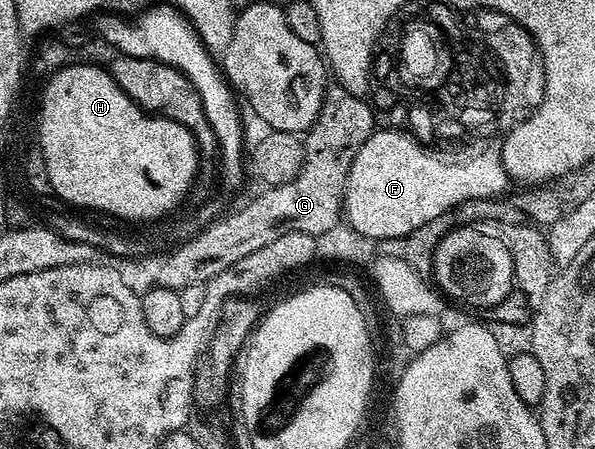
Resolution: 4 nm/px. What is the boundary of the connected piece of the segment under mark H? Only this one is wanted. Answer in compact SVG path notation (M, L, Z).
M75 64L65 66L49 79L50 82L46 88L41 91L40 96L46 99L45 114L41 120L42 137L39 138L38 146L43 156L43 162L46 165L48 180L50 181L53 193L64 201L71 202L74 206L83 206L86 210L99 210L102 214L111 214L114 218L123 218L121 220L126 224L149 224L155 220L164 219L173 211L173 206L183 197L189 195L191 186L194 185L194 176L198 173L198 146L194 142L194 137L178 122L173 122L167 118L160 118L146 111L134 103L127 94L112 80L112 76L107 70L103 70L97 64Z

